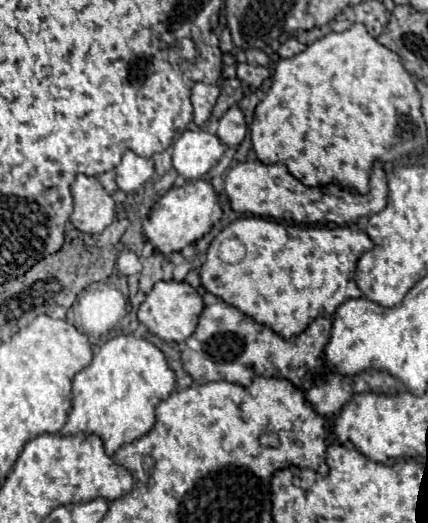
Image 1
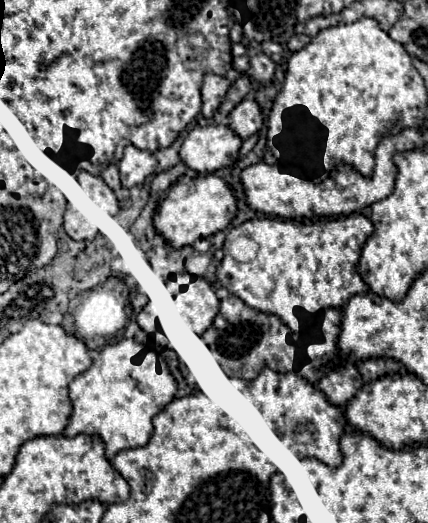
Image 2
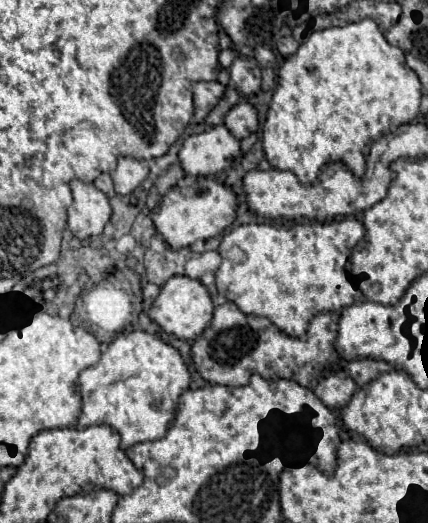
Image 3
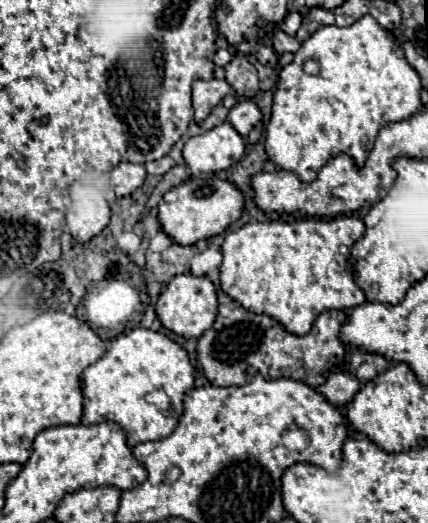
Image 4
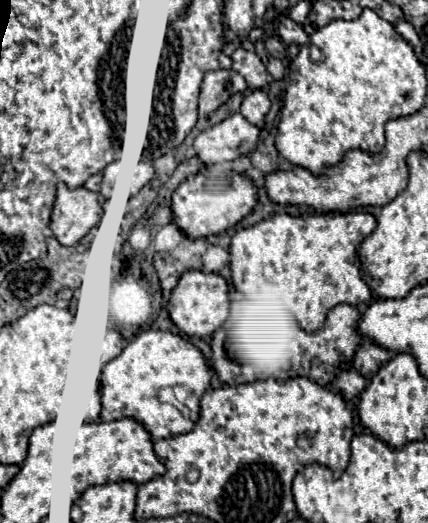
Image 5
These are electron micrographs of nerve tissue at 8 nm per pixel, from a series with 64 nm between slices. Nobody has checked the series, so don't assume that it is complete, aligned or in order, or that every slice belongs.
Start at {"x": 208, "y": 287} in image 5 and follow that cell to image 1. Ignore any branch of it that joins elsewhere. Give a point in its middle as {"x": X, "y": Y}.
{"x": 171, "y": 310}

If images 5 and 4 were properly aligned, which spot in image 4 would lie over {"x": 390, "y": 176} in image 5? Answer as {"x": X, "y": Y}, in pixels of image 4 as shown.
{"x": 379, "y": 177}

